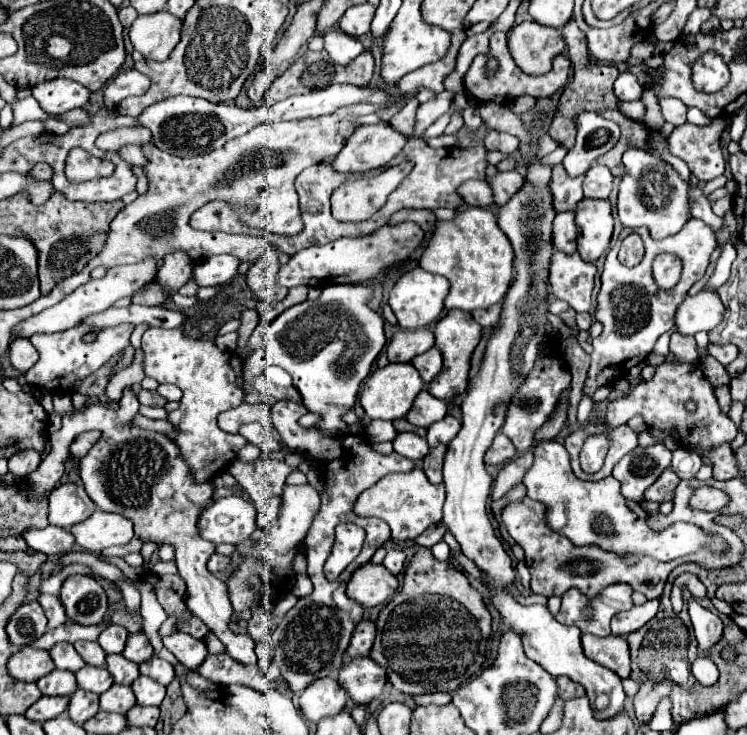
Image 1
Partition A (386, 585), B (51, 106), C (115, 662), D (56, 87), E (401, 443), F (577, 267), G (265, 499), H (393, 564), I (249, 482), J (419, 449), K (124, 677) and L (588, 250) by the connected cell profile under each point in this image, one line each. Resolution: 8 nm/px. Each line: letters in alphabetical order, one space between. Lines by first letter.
A
B D
C K
E J
F
G I
H
L

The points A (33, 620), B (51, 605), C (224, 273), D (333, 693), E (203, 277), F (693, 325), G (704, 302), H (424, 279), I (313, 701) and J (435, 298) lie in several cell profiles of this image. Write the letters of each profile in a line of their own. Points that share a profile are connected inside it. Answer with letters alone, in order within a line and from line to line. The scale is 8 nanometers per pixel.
A
B
C E
D I
F G
H J

